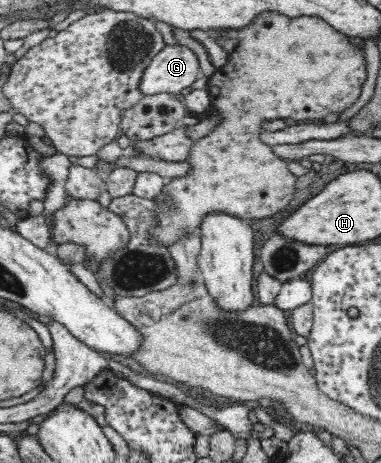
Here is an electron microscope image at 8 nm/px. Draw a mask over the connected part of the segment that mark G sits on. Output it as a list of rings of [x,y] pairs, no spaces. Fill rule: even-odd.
[[[167,45],[144,70],[140,80],[143,94],[176,94],[192,86],[200,75],[196,52],[183,45]]]

